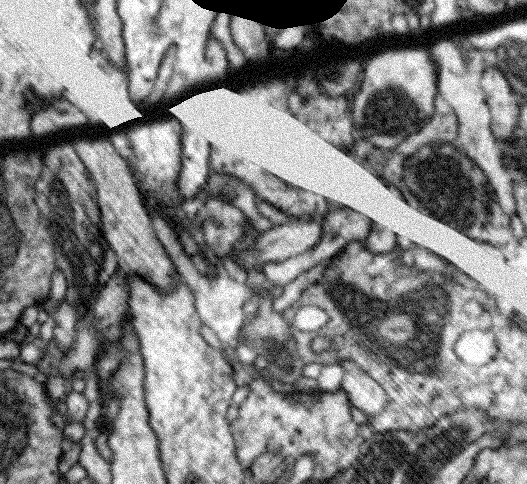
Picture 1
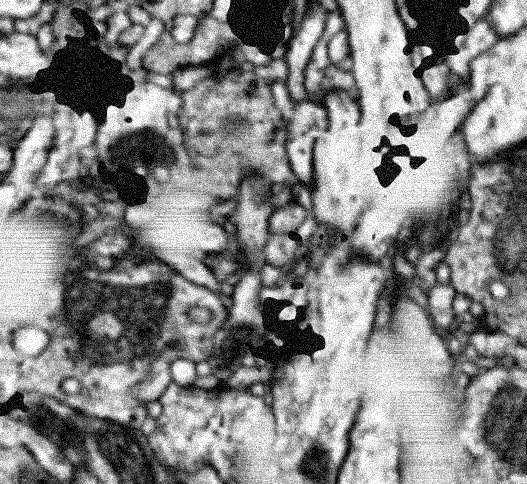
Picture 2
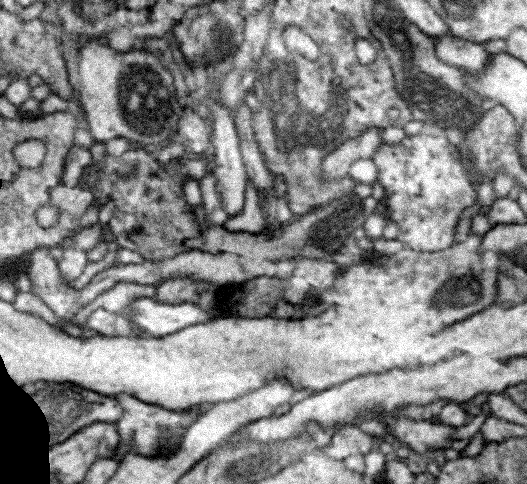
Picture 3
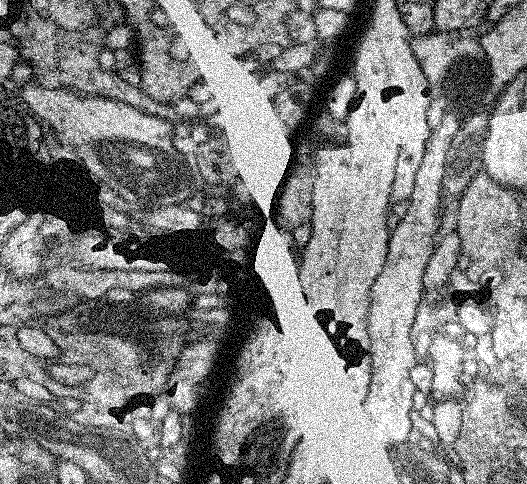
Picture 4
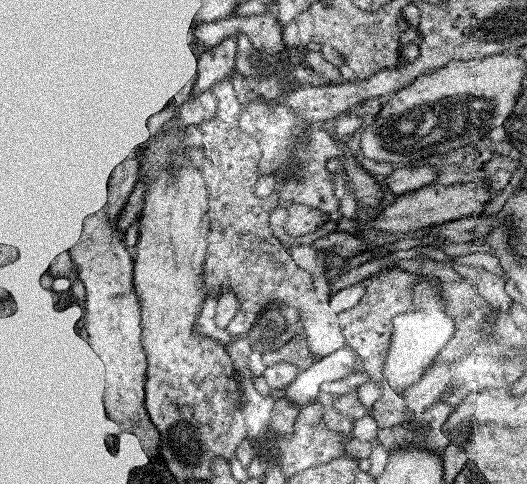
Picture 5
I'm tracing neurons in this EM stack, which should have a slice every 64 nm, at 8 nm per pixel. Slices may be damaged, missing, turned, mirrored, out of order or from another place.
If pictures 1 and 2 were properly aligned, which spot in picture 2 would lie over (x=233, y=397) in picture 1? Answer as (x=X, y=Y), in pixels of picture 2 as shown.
(x=271, y=392)

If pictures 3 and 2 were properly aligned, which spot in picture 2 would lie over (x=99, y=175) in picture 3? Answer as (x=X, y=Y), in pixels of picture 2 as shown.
(x=208, y=98)

